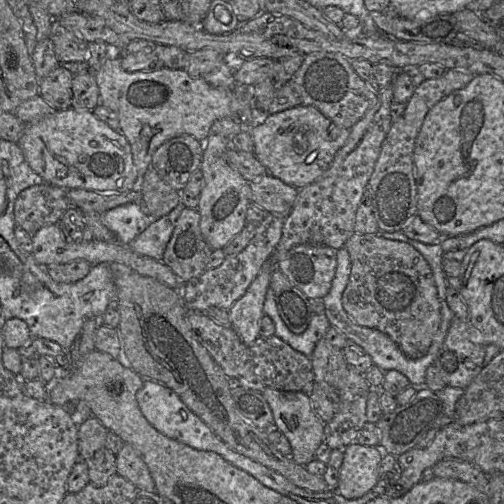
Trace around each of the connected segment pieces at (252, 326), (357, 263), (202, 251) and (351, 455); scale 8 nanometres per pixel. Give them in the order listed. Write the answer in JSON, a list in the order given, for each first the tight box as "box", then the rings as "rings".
[{"box":[228,261,274,347],"rings":[[[273,261],[266,262],[246,293],[228,310],[231,327],[248,347],[260,337],[260,320],[274,268]]]},{"box":[342,233,441,359],"rings":[[[354,233],[345,243],[351,261],[351,273],[342,295],[342,306],[359,326],[387,334],[410,359],[423,357],[437,333],[441,322],[441,306],[429,264],[409,244],[389,240],[381,234]]]},{"box":[162,208,213,282],"rings":[[[184,208],[179,215],[162,262],[183,282],[202,275],[213,249],[200,229],[198,209]]]},{"box":[335,442,383,500],"rings":[[[356,442],[348,445],[344,449],[335,491],[349,500],[371,491],[378,482],[378,468],[383,455],[379,447],[363,446]]]}]

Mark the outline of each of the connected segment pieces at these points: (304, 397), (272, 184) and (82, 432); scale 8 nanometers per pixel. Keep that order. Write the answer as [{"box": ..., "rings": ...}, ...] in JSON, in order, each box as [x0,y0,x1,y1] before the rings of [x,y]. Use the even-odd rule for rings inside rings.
[{"box":[262,386,325,466],"rings":[[[267,386],[262,394],[272,410],[274,424],[290,442],[293,460],[306,466],[315,459],[316,450],[324,442],[325,425],[315,413],[309,395],[304,392],[280,391]]]},{"box":[250,174,299,217],"rings":[[[270,174],[250,182],[250,201],[267,214],[286,217],[292,210],[299,190]]]},{"box":[78,416,116,486],"rings":[[[90,416],[78,423],[79,460],[83,460],[89,471],[89,482],[104,486],[116,474],[116,455],[106,446],[108,429],[95,417]]]}]

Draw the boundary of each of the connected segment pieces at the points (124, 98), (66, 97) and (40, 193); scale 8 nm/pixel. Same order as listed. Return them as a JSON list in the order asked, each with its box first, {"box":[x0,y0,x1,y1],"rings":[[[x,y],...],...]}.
[{"box":[93,53,232,191],"rings":[[[111,53],[93,73],[100,90],[100,104],[117,113],[121,133],[131,146],[137,168],[136,187],[131,191],[141,191],[153,154],[163,143],[180,135],[190,135],[203,142],[216,120],[232,116],[230,88],[214,87],[203,77],[192,77],[183,69],[128,72],[123,69],[118,53]]]},{"box":[39,65,74,110],"rings":[[[59,65],[48,76],[40,78],[39,94],[56,110],[65,110],[72,105],[72,82],[74,74]]]},{"box":[14,183,71,236],"rings":[[[48,183],[23,190],[14,206],[16,225],[33,236],[42,227],[59,223],[71,206],[67,191]]]}]

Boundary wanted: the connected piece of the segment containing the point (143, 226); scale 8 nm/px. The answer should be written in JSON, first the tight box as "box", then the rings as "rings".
{"box":[103,203,153,245],"rings":[[[126,203],[103,214],[105,226],[112,231],[117,242],[128,245],[145,231],[153,219],[140,203]]]}

